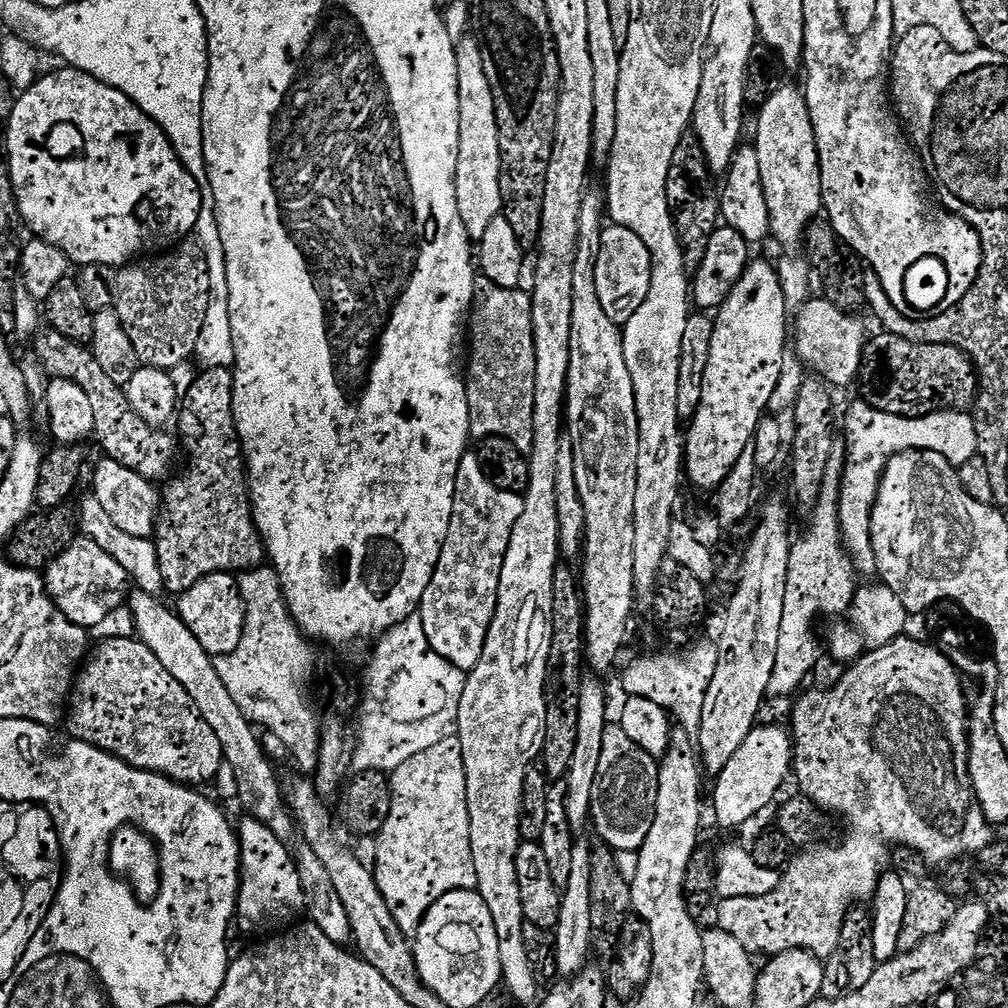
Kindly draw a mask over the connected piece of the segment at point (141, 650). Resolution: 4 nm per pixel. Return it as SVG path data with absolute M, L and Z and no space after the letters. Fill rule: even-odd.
M139 638L101 639L96 645L94 652L97 652L97 656L93 655L83 665L70 696L70 707L66 712L67 735L93 744L130 766L147 772L157 772L160 776L179 781L180 784L204 786L200 784L207 780L215 781L226 764L222 743L196 709L195 702L181 682L158 662L153 650Z

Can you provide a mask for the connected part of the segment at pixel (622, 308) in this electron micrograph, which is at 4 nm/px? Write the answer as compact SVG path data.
M609 223L601 234L594 279L597 282L599 301L607 317L612 318L616 324L625 325L646 301L652 285L652 259L644 239L626 226Z

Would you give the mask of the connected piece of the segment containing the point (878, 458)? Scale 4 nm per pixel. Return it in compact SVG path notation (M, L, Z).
M858 400L846 414L843 482L840 486L840 537L859 575L877 575L877 556L873 550L872 512L887 460L900 452L939 452L957 468L978 454L979 433L971 415L953 410L932 410L911 417L892 415L864 400Z

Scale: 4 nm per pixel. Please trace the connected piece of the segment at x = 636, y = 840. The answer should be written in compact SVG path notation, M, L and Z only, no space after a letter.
M608 726L605 730L604 747L599 749L602 756L600 774L597 778L594 803L591 810L591 819L596 820L596 832L599 839L617 853L631 852L636 854L646 842L647 835L654 826L655 811L658 808L659 774L662 771L657 757L651 756L642 746L626 734L621 726Z

